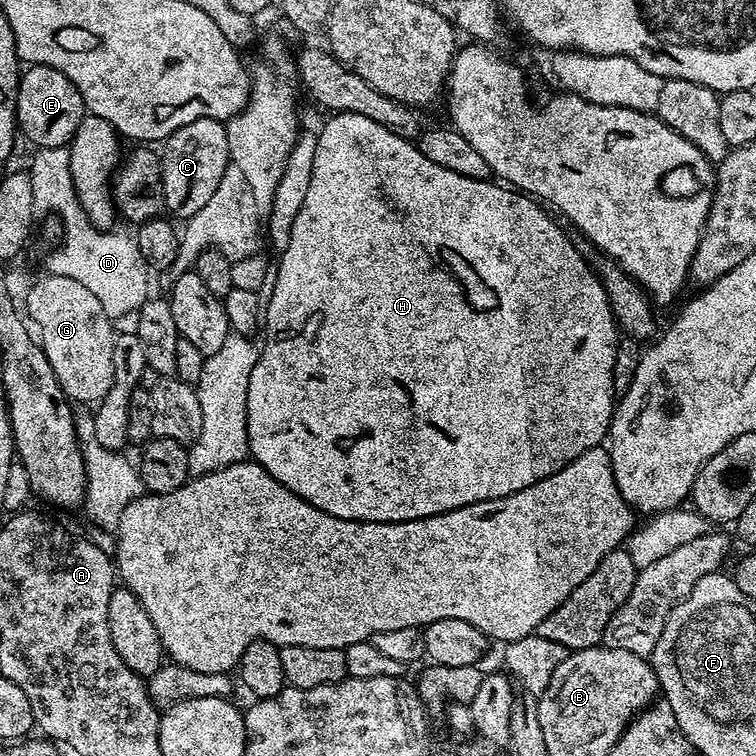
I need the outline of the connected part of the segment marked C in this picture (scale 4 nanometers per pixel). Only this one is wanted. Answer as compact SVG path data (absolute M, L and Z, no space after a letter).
M198 118L198 122L186 122L186 126L174 130L174 134L163 141L162 148L164 152L161 151L159 157L164 206L169 217L185 222L213 197L214 190L230 163L225 121Z

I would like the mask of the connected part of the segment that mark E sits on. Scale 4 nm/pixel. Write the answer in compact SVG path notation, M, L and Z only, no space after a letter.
M33 64L21 71L16 95L16 127L23 139L25 136L30 143L37 144L34 145L37 149L47 150L67 145L85 115L82 94L74 82L66 78L66 74L41 64Z

